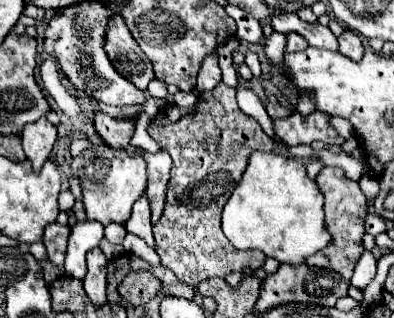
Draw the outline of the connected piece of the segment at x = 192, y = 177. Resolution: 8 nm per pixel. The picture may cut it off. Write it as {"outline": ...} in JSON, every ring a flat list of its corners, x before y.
{"outline":[[219,83,215,91,199,97,195,115,159,127,159,131,147,129,173,159,165,211,153,225,157,253,161,265,191,287,209,277,225,277,235,271,239,253,221,231,221,207,239,183,251,151,273,151,273,139,253,117,239,109,235,93,233,87]]}

